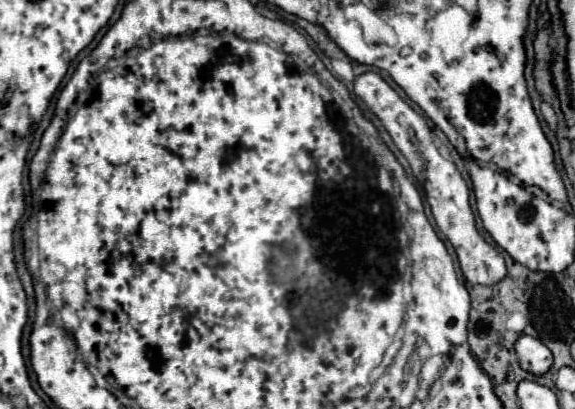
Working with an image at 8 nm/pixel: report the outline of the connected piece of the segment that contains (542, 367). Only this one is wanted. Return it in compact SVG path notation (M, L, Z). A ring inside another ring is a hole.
M521 334L517 338L515 352L517 352L521 368L527 370L527 372L533 372L535 376L545 374L553 364L551 350L541 340L537 340L533 336L527 336L527 334Z

